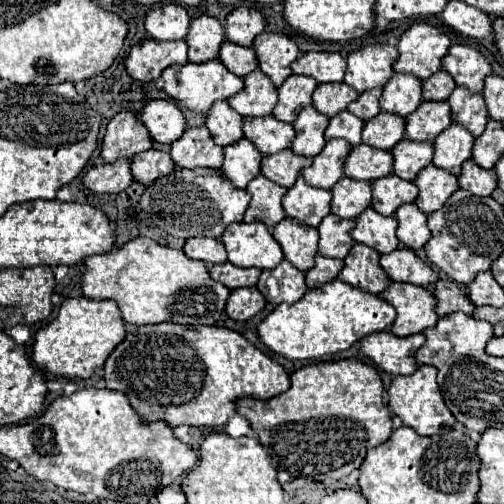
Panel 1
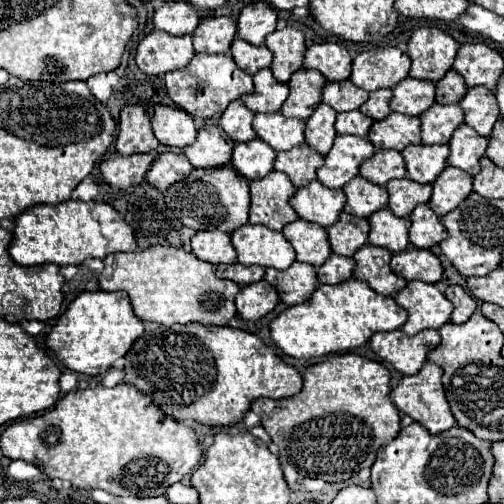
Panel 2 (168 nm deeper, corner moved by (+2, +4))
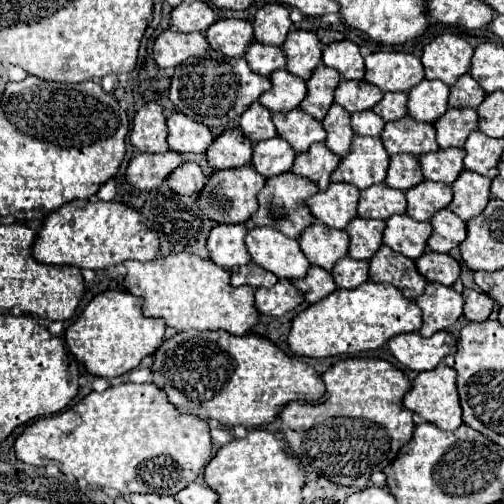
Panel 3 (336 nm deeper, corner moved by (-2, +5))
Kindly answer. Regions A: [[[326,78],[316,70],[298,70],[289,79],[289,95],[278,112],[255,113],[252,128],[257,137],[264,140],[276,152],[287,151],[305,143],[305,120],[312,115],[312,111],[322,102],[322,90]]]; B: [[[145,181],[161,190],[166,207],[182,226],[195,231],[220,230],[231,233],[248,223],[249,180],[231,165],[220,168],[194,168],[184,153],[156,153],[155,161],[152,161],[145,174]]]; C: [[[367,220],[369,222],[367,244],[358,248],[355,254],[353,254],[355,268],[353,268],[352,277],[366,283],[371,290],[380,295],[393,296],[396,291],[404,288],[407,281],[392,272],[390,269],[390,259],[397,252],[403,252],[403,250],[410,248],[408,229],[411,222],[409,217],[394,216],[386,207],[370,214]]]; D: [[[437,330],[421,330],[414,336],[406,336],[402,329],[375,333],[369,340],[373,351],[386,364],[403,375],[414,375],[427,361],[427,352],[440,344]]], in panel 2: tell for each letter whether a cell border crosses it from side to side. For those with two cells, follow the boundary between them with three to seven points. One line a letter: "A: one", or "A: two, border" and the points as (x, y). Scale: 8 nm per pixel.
A: two, border (279, 112), (287, 117), (297, 117), (304, 121)
B: two, border (192, 167), (185, 178), (171, 183), (162, 192)
C: two, border (367, 243), (384, 247), (393, 254)
D: one

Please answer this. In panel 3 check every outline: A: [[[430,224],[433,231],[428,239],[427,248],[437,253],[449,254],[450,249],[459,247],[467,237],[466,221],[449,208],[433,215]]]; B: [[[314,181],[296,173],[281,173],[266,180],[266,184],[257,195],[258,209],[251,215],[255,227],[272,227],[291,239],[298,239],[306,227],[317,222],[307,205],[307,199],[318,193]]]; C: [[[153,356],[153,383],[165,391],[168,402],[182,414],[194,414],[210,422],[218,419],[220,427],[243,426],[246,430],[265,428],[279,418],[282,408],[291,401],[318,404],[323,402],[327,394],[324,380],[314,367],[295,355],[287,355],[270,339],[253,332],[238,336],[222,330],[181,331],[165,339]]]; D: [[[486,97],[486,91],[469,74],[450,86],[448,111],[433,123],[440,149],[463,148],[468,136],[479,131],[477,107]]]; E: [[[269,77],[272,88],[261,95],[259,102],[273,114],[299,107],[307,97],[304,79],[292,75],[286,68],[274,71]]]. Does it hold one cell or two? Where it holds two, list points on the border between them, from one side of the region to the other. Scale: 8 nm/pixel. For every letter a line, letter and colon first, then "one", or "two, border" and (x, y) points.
A: one
B: one
C: one
D: two, border (449, 108), (468, 107), (476, 110)
E: one

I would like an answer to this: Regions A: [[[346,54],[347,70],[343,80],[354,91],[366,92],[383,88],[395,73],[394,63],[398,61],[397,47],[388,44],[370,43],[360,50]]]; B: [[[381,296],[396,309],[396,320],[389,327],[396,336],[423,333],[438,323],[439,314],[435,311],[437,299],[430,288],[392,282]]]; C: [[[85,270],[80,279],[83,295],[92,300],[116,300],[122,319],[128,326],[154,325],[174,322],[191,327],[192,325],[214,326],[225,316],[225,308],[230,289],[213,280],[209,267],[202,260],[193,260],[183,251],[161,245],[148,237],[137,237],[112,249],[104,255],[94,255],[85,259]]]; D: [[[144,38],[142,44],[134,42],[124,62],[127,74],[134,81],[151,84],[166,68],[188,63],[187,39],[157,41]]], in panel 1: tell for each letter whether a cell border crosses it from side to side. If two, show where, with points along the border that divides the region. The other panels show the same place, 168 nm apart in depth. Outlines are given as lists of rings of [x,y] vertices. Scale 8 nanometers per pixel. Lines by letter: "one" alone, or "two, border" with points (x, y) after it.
A: one
B: one
C: one
D: one

